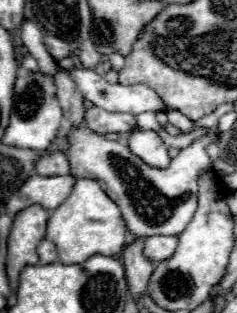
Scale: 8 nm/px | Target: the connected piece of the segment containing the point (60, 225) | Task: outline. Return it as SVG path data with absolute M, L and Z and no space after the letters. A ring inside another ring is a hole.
M76 179L68 199L50 213L46 239L58 249L62 263L84 263L92 255L118 255L126 245L126 225L118 205L92 179Z

